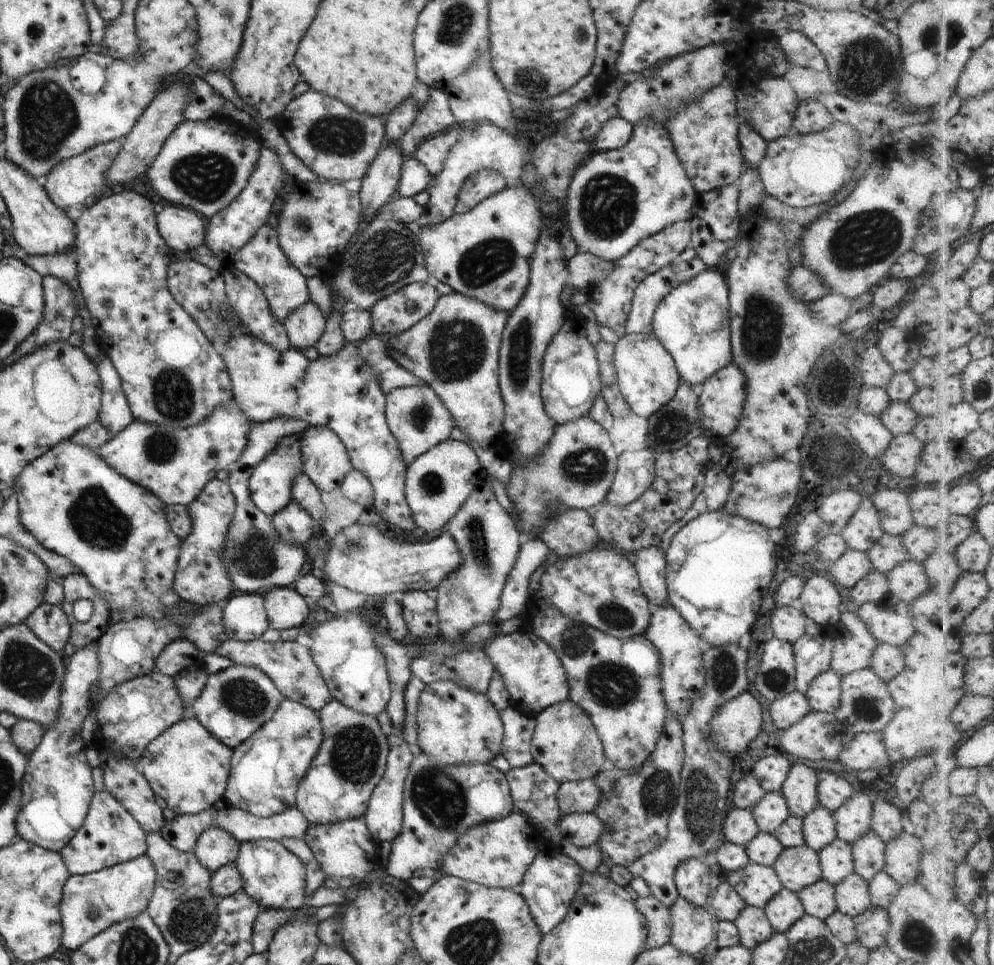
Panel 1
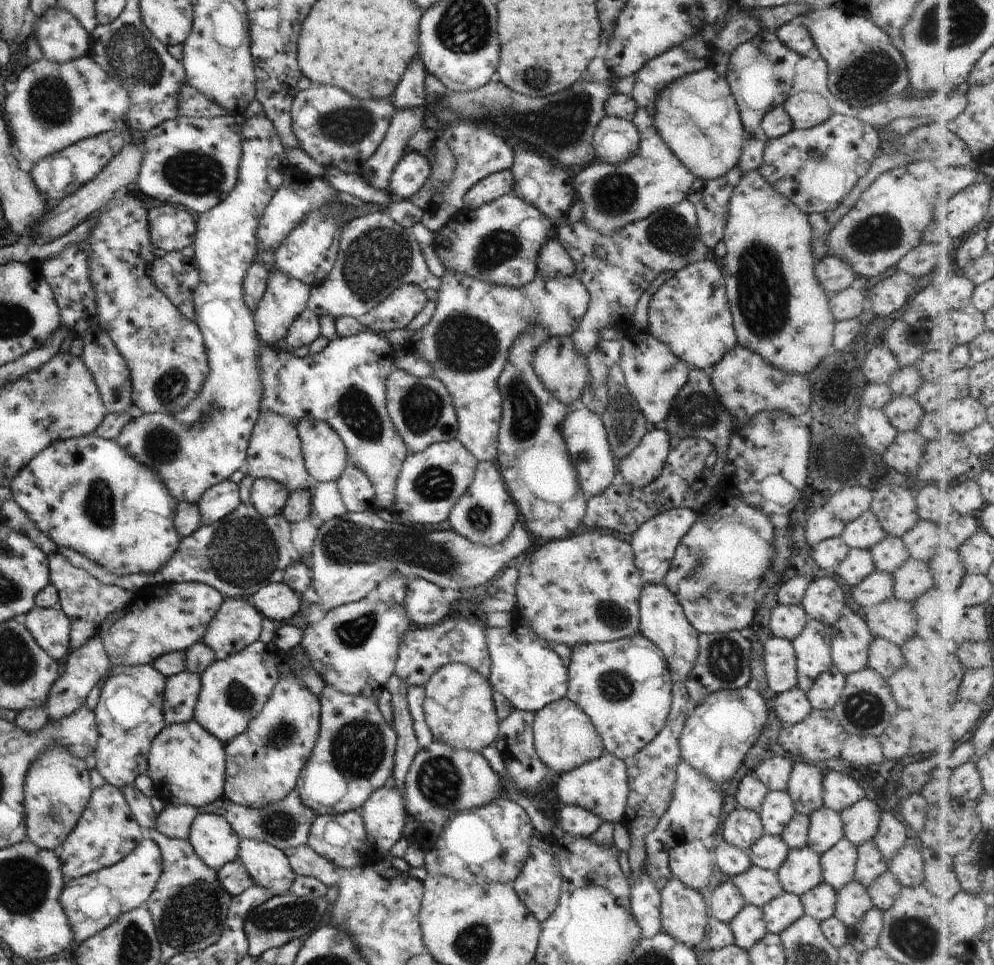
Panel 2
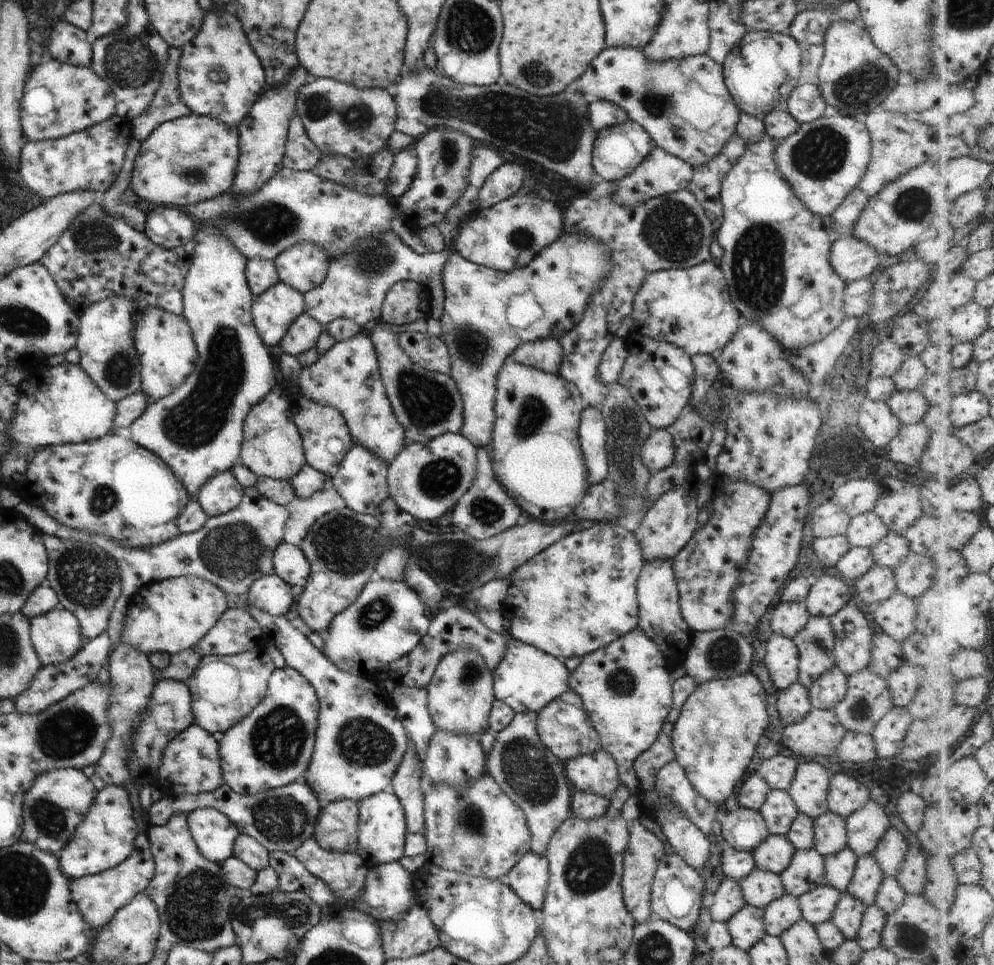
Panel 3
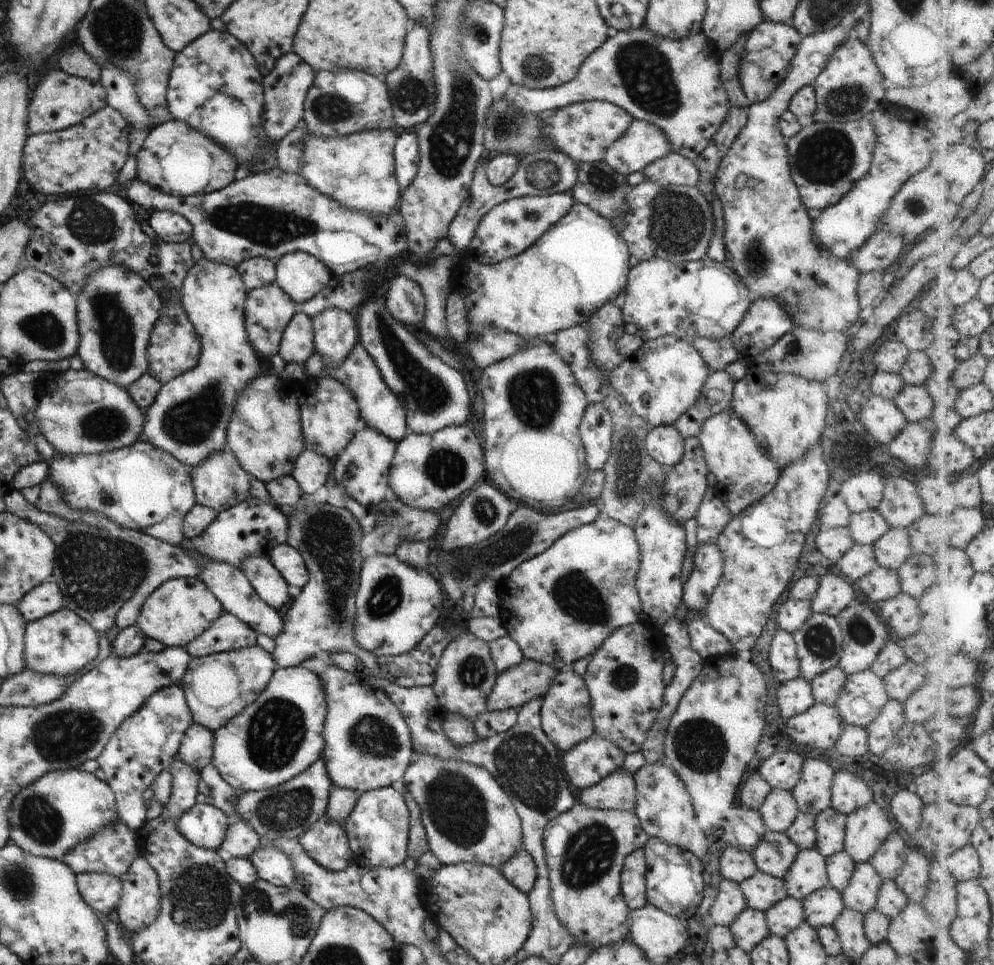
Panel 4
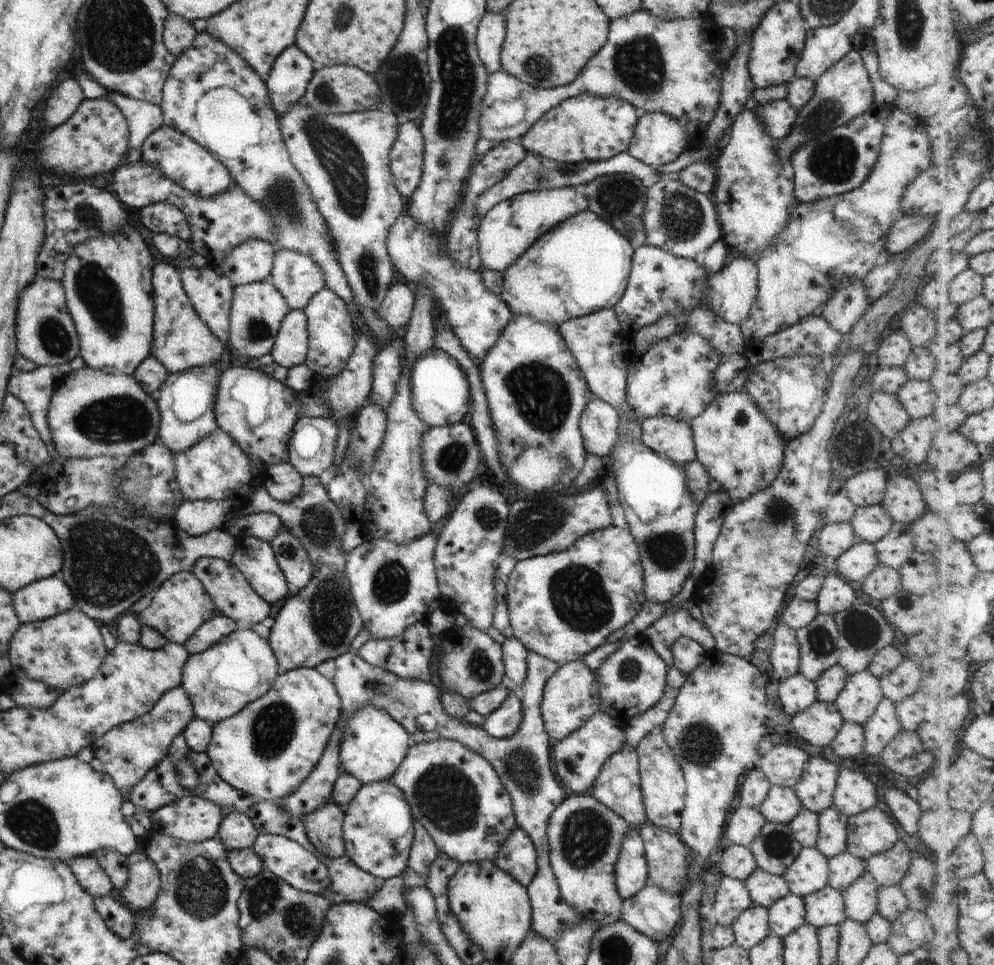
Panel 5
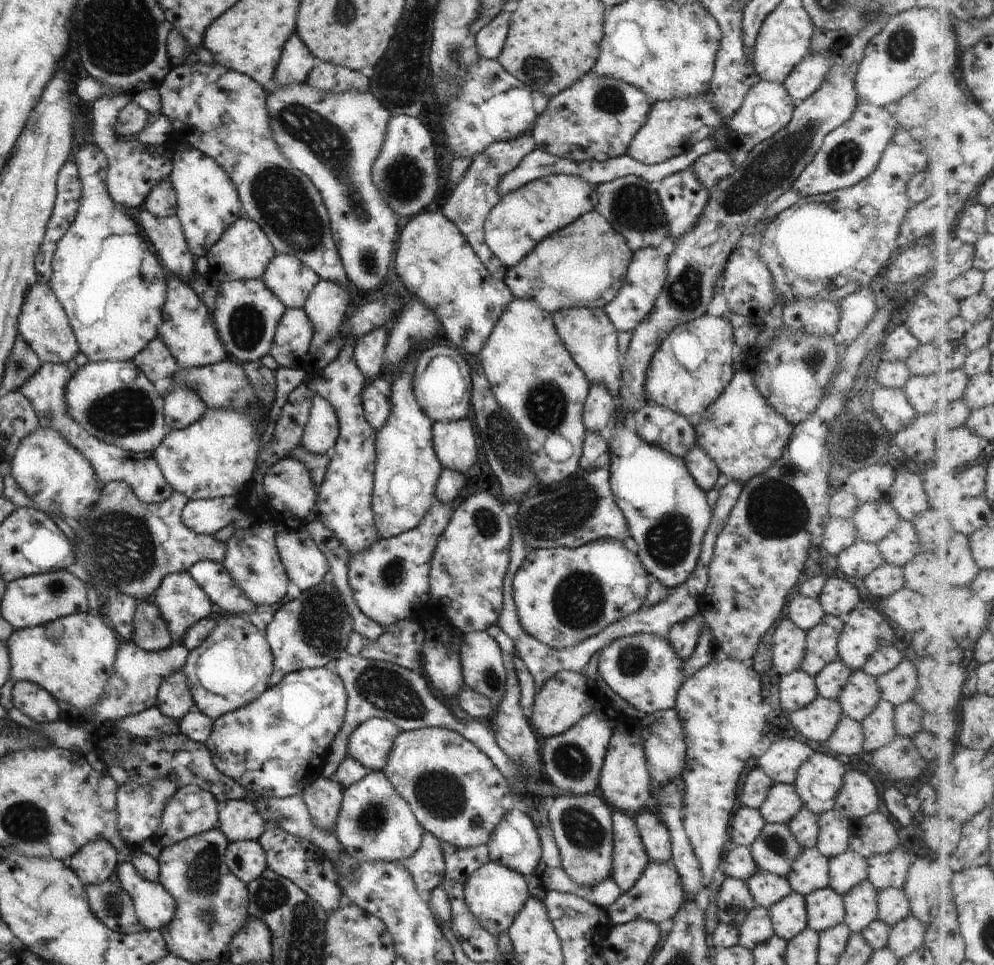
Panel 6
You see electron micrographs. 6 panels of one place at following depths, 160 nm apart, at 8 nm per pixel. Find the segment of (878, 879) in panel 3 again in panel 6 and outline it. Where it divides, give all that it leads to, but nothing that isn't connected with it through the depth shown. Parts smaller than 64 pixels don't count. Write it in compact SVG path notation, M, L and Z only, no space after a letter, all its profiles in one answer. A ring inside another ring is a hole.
M869 880L846 892L843 902L846 914L844 924L851 932L861 934L866 926L878 919L877 891Z

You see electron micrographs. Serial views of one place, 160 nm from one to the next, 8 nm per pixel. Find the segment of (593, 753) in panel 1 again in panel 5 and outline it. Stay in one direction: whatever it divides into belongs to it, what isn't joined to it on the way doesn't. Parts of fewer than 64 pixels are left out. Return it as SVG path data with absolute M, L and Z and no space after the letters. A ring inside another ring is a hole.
M582 661L562 665L548 680L541 700L541 715L548 736L553 742L564 740L576 729L584 726L601 710L602 700L596 675Z

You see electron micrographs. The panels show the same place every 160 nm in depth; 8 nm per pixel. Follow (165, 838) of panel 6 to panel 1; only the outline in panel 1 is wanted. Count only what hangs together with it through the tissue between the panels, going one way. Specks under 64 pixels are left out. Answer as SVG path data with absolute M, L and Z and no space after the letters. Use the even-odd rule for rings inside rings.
M210 827L196 841L194 856L211 873L223 866L232 865L238 856L240 843L224 829Z

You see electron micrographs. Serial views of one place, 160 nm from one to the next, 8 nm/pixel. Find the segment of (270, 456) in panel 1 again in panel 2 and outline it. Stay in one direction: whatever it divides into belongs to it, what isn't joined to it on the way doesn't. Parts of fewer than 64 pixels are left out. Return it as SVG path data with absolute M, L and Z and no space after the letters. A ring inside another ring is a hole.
M253 479L251 501L254 508L265 517L280 515L291 495L289 488L272 479Z

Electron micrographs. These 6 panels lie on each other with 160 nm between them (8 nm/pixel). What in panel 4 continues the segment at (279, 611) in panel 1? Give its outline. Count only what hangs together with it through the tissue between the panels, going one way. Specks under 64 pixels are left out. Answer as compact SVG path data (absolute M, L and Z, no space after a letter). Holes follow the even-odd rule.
M246 556L241 564L241 571L246 575L257 595L274 610L280 610L290 600L288 583L272 566L267 556Z

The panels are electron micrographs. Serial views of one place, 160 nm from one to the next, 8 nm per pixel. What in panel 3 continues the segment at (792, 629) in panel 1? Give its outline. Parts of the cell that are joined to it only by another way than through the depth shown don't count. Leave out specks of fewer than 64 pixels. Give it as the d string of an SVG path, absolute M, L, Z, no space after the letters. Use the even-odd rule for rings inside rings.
M779 603L772 610L771 628L774 633L792 638L808 622L808 609L800 603Z

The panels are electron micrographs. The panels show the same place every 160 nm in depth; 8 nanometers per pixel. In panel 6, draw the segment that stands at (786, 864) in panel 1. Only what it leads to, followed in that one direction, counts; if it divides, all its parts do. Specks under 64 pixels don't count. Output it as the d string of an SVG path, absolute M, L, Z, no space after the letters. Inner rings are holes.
M803 848L792 864L791 872L785 877L793 892L802 897L829 887L829 859L814 848Z

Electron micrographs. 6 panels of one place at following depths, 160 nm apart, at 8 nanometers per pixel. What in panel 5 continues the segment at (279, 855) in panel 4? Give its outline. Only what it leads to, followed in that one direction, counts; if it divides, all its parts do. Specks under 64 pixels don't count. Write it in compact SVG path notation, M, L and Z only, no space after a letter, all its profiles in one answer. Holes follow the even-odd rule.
M258 835L251 849L258 855L263 868L281 878L295 889L320 895L330 884L327 866L311 852L304 850L297 842L282 835Z

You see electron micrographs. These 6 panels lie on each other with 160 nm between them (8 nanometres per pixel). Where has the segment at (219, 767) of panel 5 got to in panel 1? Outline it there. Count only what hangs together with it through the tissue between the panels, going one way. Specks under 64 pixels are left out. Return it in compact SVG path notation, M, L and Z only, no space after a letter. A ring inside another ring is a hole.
M284 698L272 720L263 724L248 740L233 749L229 777L223 794L224 801L264 818L294 807L300 780L307 774L323 740L319 713Z

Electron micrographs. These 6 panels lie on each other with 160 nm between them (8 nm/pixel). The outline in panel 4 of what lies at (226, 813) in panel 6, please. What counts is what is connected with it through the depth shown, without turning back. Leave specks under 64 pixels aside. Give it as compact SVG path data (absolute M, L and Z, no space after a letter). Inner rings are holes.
M238 820L228 827L220 847L228 850L233 857L250 859L262 843L256 831L246 821Z

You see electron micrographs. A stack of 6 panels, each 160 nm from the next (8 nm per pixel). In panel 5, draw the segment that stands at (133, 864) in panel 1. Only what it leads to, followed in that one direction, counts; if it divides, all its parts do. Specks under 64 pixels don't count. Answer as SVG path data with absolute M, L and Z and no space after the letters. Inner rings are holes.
M94 856L76 857L68 864L79 885L94 899L107 897L114 889L107 872L104 872Z

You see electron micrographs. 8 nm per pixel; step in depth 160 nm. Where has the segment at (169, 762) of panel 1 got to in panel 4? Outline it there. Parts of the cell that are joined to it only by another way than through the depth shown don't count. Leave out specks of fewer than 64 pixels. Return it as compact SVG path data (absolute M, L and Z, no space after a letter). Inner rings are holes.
M192 723L183 734L177 756L198 774L212 762L214 732Z

